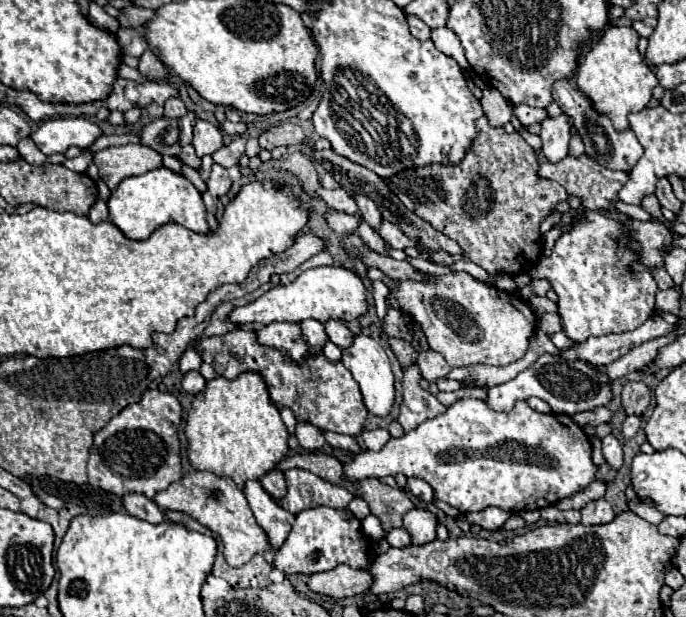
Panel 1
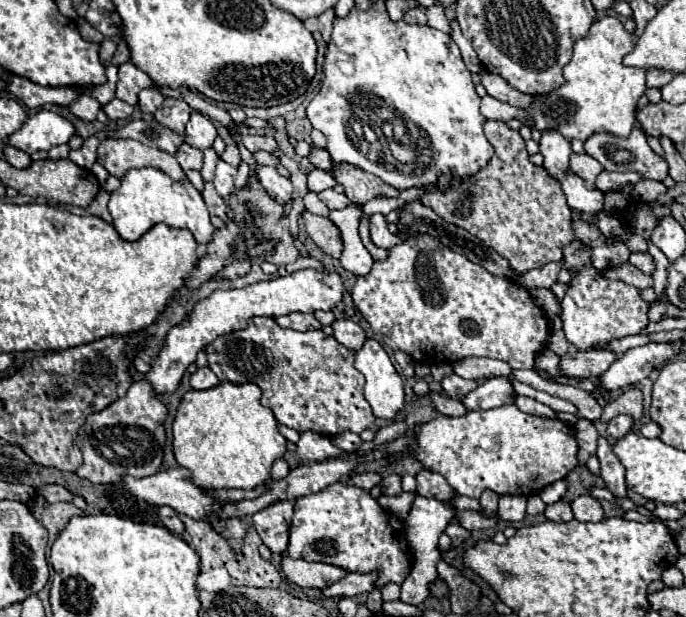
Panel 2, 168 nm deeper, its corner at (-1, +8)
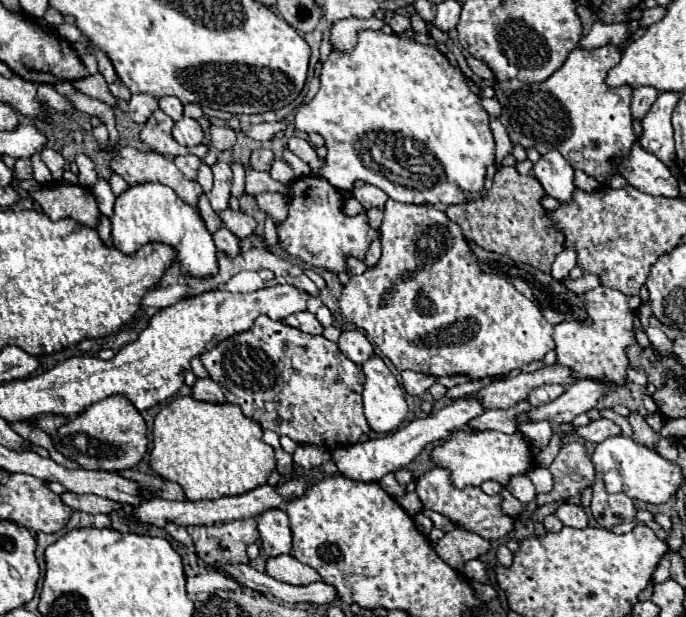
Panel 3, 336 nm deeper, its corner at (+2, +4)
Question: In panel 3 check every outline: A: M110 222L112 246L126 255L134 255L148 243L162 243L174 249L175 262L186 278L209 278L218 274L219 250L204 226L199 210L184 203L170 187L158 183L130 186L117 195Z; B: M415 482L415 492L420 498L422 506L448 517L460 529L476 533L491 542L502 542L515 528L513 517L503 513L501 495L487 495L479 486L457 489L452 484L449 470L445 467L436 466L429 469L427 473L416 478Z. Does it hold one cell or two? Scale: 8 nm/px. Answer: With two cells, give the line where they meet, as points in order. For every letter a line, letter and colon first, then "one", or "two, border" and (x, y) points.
A: one
B: one

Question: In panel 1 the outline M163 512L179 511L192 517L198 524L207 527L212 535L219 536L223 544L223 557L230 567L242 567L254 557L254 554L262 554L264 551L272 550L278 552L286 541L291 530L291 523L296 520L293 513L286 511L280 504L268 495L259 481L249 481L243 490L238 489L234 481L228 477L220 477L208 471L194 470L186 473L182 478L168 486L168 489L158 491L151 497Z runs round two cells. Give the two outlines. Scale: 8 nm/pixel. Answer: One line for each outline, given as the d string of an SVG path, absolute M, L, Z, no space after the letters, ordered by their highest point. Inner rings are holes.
M190 471L180 480L171 483L168 489L154 493L151 499L163 512L186 513L198 521L198 524L207 527L212 535L219 536L223 544L224 560L230 567L242 567L254 554L270 550L266 533L263 533L262 528L256 523L243 490L238 489L234 481L228 477L216 476L208 471Z
M259 481L247 482L243 492L256 523L263 533L266 533L267 544L270 544L272 551L278 552L290 533L291 523L296 520L296 515L277 504L272 496L262 489Z

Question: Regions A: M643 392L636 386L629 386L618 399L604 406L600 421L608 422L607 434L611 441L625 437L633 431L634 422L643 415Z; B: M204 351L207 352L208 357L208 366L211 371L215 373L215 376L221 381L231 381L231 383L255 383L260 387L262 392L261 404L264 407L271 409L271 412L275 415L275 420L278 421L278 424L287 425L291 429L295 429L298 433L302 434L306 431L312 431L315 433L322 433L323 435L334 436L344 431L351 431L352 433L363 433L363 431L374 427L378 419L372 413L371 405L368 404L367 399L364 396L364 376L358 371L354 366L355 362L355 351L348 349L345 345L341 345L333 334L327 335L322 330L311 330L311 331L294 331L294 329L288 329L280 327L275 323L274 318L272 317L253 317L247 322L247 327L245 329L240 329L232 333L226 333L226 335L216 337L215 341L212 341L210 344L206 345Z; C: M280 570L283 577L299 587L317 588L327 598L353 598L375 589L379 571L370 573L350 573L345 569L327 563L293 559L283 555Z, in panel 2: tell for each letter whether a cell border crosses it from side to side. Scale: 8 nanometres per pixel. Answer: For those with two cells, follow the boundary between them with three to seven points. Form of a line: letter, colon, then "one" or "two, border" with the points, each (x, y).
A: two, border (634, 421), (626, 413), (622, 413), (614, 416), (608, 422)
B: one
C: two, border (349, 573), (337, 581), (328, 584), (322, 590)

